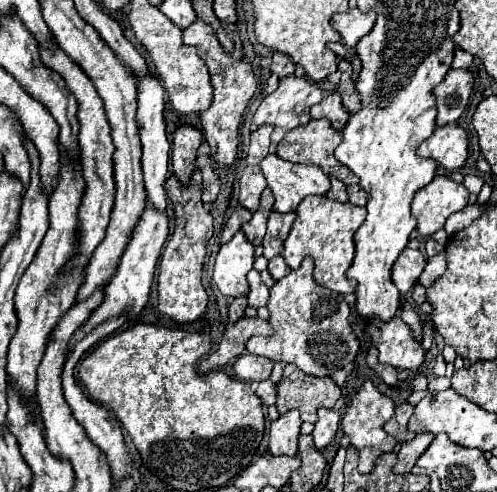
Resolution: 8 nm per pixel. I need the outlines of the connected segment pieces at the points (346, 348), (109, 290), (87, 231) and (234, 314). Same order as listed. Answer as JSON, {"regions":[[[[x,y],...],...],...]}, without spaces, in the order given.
{"regions":[[[[306,257],[300,269],[290,271],[286,277],[276,281],[270,289],[268,311],[270,325],[274,327],[272,337],[252,337],[246,343],[246,351],[254,355],[264,355],[272,361],[294,363],[308,375],[328,377],[336,369],[346,367],[358,355],[360,341],[350,325],[350,307],[340,293],[320,287],[314,277],[314,259]]],[[[146,199],[146,207],[144,207],[144,213],[142,217],[138,219],[138,225],[134,227],[134,233],[132,233],[132,239],[126,247],[126,251],[122,253],[122,259],[120,259],[120,265],[118,265],[118,271],[114,273],[114,277],[110,279],[110,283],[106,285],[106,297],[102,301],[102,305],[92,313],[92,317],[88,319],[88,323],[76,331],[76,335],[72,337],[72,347],[86,335],[90,333],[90,329],[94,329],[96,325],[100,325],[102,321],[106,321],[108,317],[114,317],[114,315],[120,315],[120,313],[128,313],[130,317],[136,315],[148,301],[148,293],[150,293],[150,285],[152,285],[152,279],[154,279],[154,271],[156,271],[156,263],[158,263],[158,257],[160,257],[160,251],[166,243],[166,237],[168,237],[168,215],[154,209],[154,205]]],[[[40,45],[40,59],[44,63],[44,67],[48,67],[50,71],[56,71],[64,81],[66,87],[74,93],[76,101],[78,101],[78,123],[80,123],[80,131],[78,131],[78,145],[82,151],[82,167],[84,167],[84,179],[86,179],[86,193],[80,205],[80,229],[78,229],[78,247],[80,253],[74,257],[74,265],[78,263],[88,263],[90,255],[94,253],[94,249],[98,247],[98,243],[102,243],[102,239],[106,237],[106,227],[110,221],[110,213],[112,213],[112,205],[114,205],[114,173],[112,173],[112,153],[114,153],[114,145],[112,145],[112,137],[110,137],[110,125],[104,113],[104,103],[98,97],[92,81],[86,77],[86,73],[74,65],[74,61],[56,45]]],[[[238,297],[230,303],[230,321],[236,323],[238,319],[244,317],[244,309],[248,307],[248,299],[246,297]]]]}

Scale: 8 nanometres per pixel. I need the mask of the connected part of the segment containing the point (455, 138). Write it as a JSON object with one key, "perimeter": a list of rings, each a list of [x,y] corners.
{"perimeter":[[[456,123],[436,127],[430,139],[418,147],[418,157],[434,159],[440,167],[456,171],[466,163],[468,157],[468,135]]]}

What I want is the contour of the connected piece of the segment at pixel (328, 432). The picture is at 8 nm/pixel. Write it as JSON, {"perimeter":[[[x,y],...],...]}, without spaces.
{"perimeter":[[[318,409],[318,423],[312,433],[318,449],[326,447],[336,437],[338,423],[340,423],[340,413],[336,409]]]}

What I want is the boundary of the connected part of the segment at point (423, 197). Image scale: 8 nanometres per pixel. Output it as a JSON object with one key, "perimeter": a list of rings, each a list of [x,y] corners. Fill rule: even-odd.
{"perimeter":[[[436,175],[432,183],[422,187],[412,201],[412,215],[416,217],[418,233],[430,237],[434,231],[442,229],[446,219],[468,205],[468,189],[454,183],[446,175]]]}

